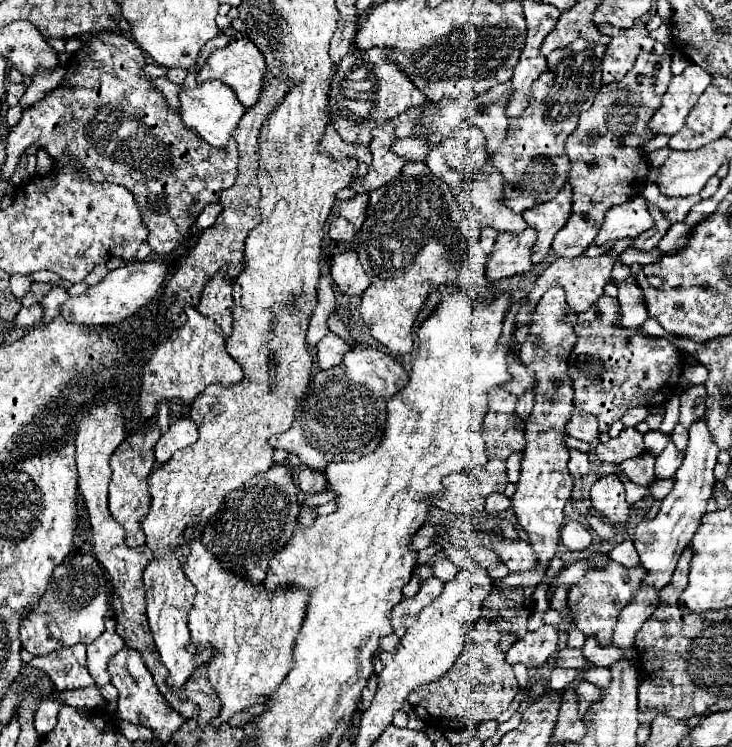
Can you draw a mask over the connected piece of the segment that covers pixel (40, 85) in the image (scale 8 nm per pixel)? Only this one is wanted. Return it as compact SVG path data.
M57 67L57 69L53 71L53 75L51 75L51 73L49 73L49 75L41 73L41 75L33 77L33 83L27 87L27 93L23 95L23 99L21 99L19 105L21 105L23 109L35 105L39 99L43 99L41 95L45 95L47 91L59 87L59 83L63 81L63 77L65 77L65 69L63 69L63 67Z

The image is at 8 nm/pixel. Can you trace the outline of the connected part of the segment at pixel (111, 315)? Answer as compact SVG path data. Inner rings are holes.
M145 259L145 261L131 261L121 265L115 271L109 271L107 277L103 281L99 281L97 285L89 287L89 291L81 297L71 297L61 305L61 315L69 321L69 323L79 323L79 325L113 325L113 323L121 323L123 319L131 317L133 313L137 313L139 307L147 305L157 289L161 287L161 283L165 281L169 271L169 265L161 259Z

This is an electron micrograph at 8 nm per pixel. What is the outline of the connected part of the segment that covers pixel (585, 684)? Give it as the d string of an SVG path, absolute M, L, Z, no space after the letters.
M581 681L577 685L577 695L579 695L579 713L584 715L589 707L589 703L595 703L603 697L603 689L599 689L597 685L589 683L589 681Z

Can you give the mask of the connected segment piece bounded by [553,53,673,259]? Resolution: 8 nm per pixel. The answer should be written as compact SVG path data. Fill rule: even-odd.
M639 55L633 69L627 71L621 81L603 85L593 105L579 115L579 125L565 143L565 153L571 161L569 181L573 187L573 211L567 225L553 239L553 253L557 257L581 257L595 241L605 213L615 205L639 197L645 189L651 165L643 143L655 137L653 131L649 131L649 119L661 105L661 97L673 79L669 65L669 55Z

